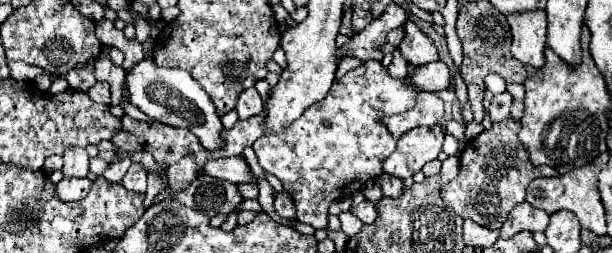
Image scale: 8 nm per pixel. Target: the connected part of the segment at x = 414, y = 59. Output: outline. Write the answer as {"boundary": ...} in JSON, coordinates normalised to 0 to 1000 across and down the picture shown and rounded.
{"boundary":[[[667,83],[660,99],[660,123],[663,123],[663,146],[654,170],[654,209],[670,257],[690,265],[690,257],[716,233],[716,202],[709,186],[709,170],[673,83]]]}

